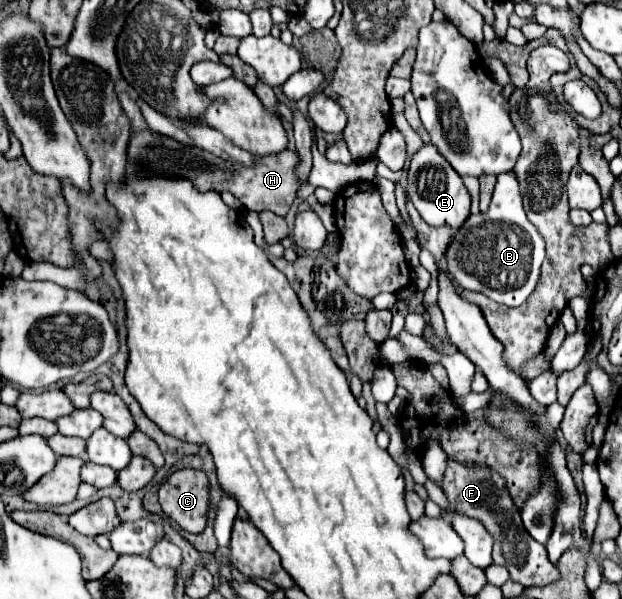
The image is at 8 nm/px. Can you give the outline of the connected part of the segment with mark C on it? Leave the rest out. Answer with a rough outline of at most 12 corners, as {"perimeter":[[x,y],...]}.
{"perimeter":[[176,470],[162,510],[188,532],[208,522],[208,476]]}

